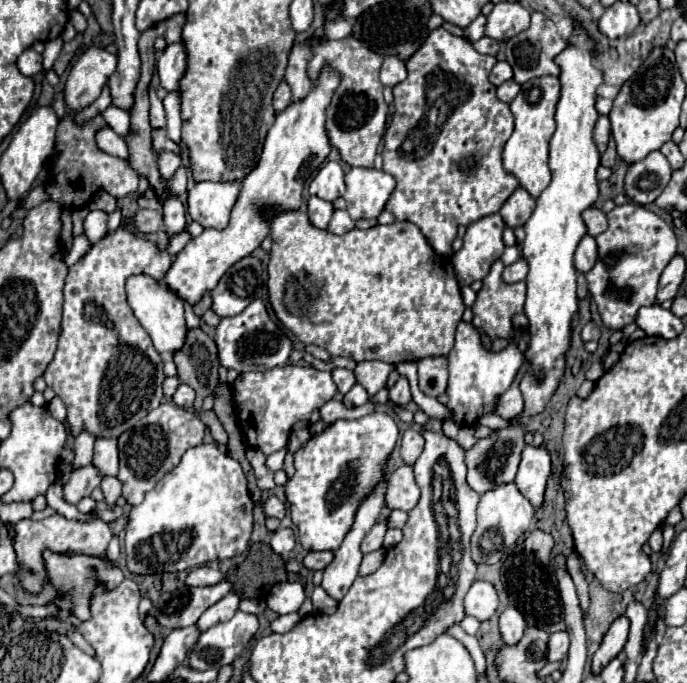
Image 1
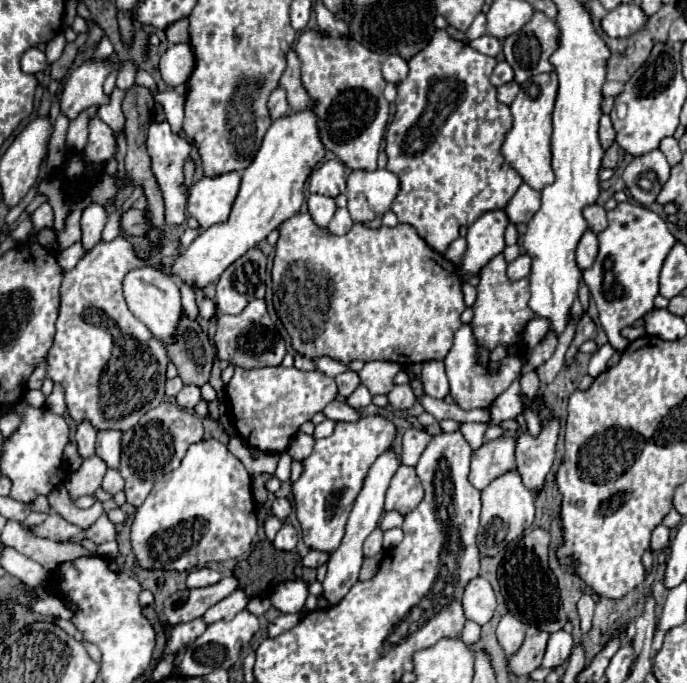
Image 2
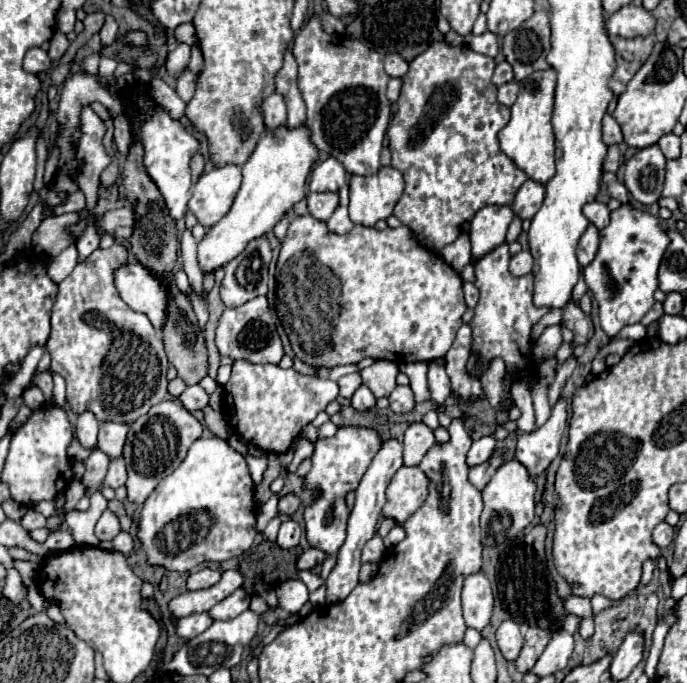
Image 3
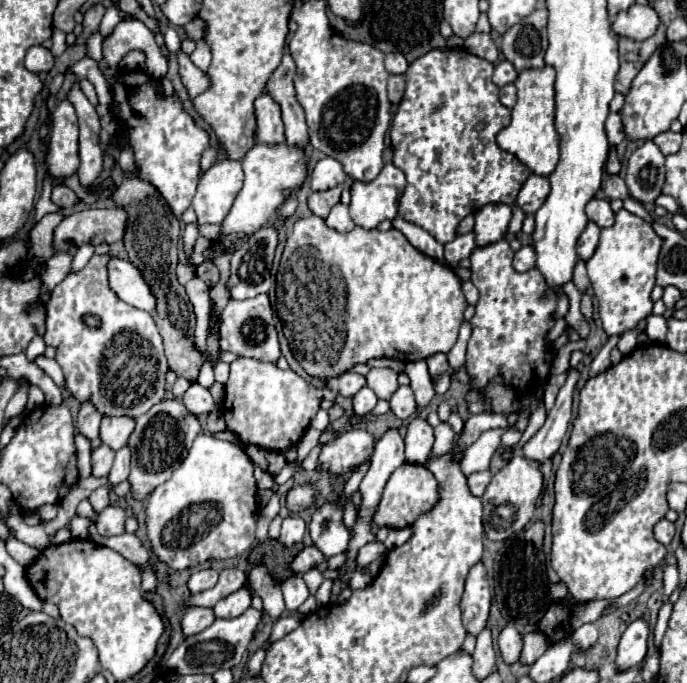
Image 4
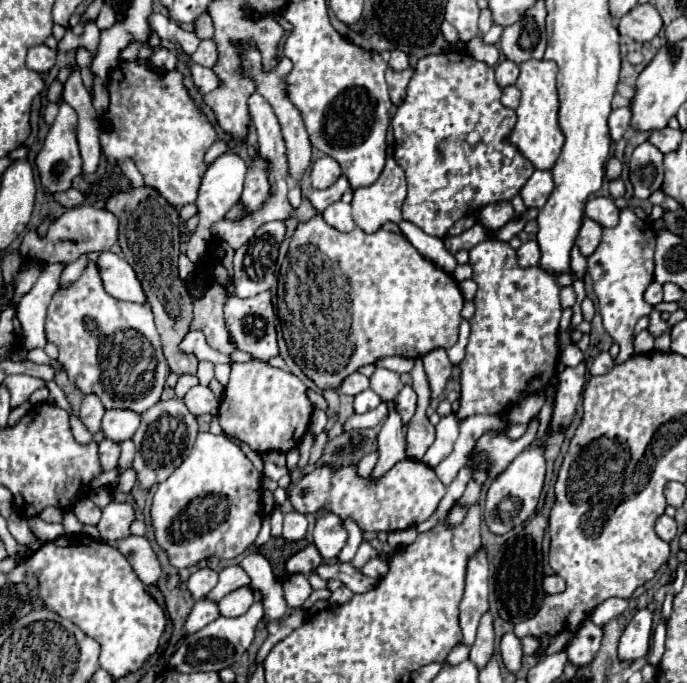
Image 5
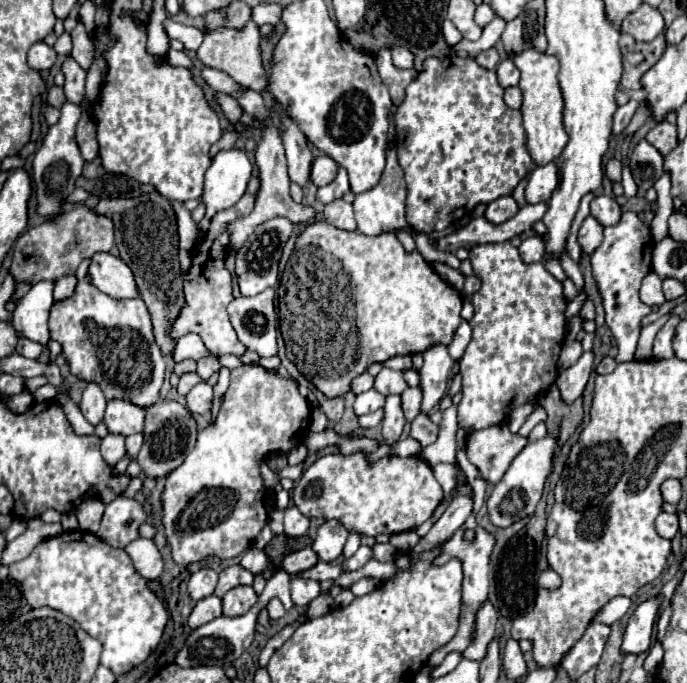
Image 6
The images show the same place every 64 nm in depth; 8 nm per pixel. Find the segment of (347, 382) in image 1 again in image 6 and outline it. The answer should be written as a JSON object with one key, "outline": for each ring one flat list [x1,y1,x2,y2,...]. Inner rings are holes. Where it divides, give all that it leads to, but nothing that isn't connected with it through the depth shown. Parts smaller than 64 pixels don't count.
{"outline":[[364,372,364,374,356,376,356,380,352,380,352,384,350,384,350,392,354,392,354,394,362,394,362,392,370,390,372,384,374,384,374,378,372,378,370,374]]}

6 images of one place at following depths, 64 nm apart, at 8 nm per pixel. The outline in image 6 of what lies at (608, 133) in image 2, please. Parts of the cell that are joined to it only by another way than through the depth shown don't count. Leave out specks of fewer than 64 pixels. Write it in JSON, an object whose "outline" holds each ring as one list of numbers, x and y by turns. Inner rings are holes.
{"outline":[[630,100,624,106,618,106,618,110,614,112,614,118,612,118,612,134,622,134,624,132,624,128,632,120,636,108,638,108,638,102,636,100]]}

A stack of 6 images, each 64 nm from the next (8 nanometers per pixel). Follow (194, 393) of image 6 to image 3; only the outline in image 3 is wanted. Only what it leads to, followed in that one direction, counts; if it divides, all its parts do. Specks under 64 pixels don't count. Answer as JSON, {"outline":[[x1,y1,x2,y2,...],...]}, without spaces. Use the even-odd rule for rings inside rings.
{"outline":[[196,384,196,386,188,386,188,388,180,394,178,400,182,402,182,406,184,406,188,412,198,412,198,410,202,410,202,408,208,404,208,394]]}

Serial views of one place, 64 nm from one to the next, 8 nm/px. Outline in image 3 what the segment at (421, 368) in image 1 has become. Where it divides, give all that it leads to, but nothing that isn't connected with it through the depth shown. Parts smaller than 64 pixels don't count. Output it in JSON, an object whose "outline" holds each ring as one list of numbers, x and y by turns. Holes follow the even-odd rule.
{"outline":[[428,362,428,388,432,394,432,400,438,404,444,404,444,400,452,394,450,378,444,372,444,366,438,362]]}

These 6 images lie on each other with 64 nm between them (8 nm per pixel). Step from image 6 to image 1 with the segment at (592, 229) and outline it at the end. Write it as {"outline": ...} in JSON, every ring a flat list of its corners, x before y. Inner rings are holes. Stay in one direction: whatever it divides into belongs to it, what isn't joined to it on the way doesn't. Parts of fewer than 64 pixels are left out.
{"outline":[[584,236,576,248,576,254,574,254,574,268,584,274,590,272,596,262,596,254,598,254,596,240,592,236]]}

